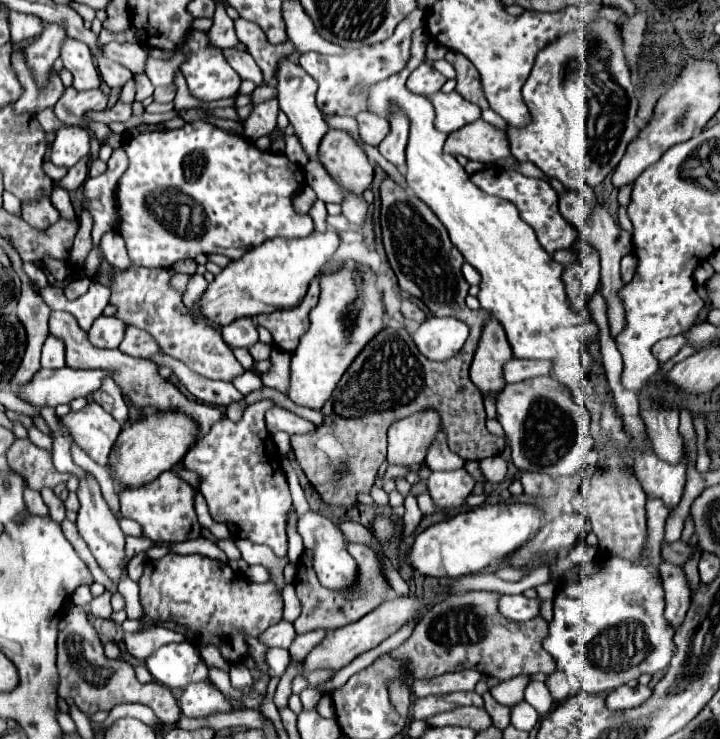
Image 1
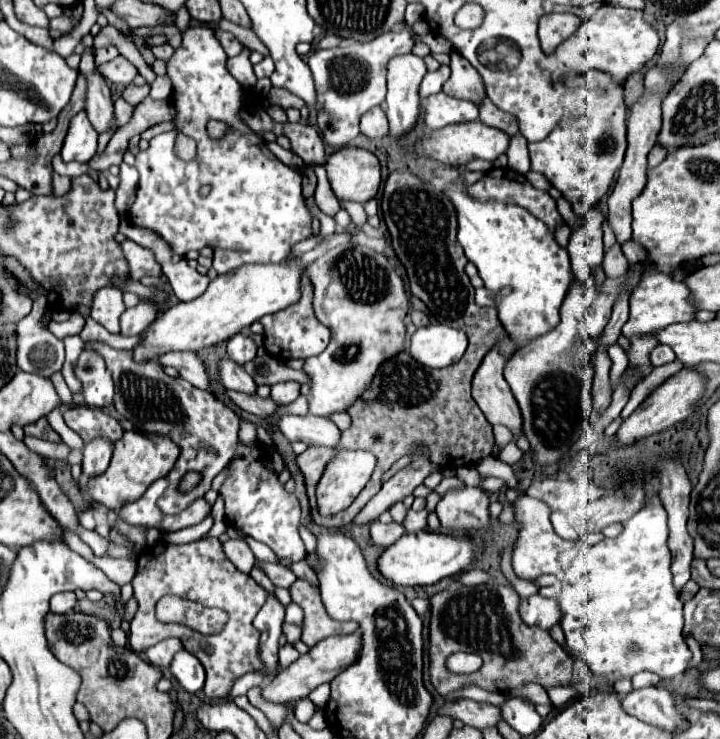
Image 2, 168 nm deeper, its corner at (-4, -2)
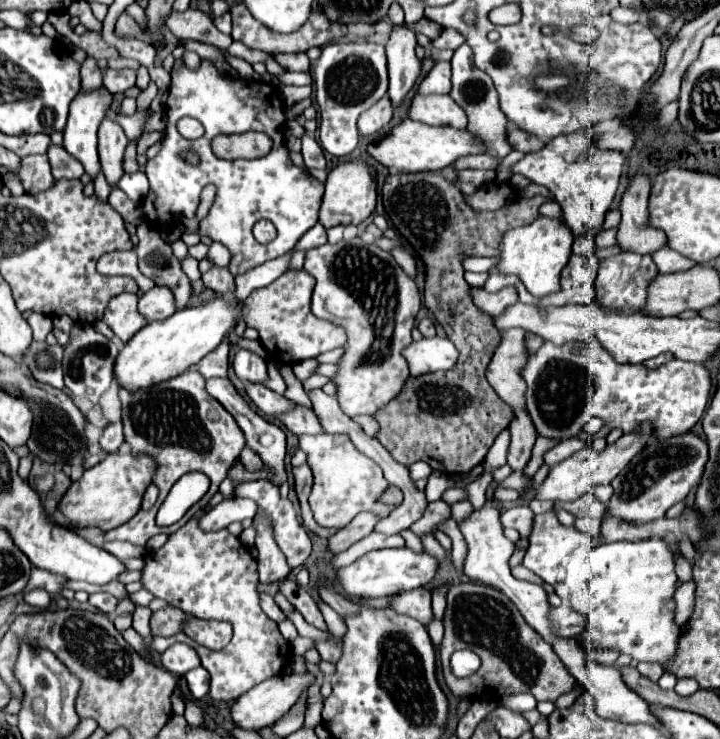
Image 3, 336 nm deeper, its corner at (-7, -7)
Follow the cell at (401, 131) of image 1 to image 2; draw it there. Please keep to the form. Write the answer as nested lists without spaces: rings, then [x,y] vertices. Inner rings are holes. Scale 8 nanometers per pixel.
[[[405,54],[405,56],[399,56],[399,58],[393,58],[387,66],[387,100],[385,100],[385,106],[387,106],[387,118],[389,118],[389,136],[393,140],[399,140],[403,138],[405,134],[409,134],[415,126],[417,126],[417,120],[421,116],[421,100],[419,100],[419,84],[423,80],[423,76],[427,74],[427,66],[425,66],[425,60],[415,56],[415,54]]]

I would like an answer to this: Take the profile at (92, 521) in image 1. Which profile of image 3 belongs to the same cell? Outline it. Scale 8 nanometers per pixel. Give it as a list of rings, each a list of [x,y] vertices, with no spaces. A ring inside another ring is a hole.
[[[110,423],[110,425],[104,429],[102,437],[100,437],[100,445],[102,445],[102,449],[106,449],[108,453],[112,453],[112,451],[116,451],[122,443],[124,443],[122,423]]]

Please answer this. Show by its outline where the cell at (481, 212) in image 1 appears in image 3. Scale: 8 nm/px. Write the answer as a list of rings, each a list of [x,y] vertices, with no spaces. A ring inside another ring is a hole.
[[[540,215],[532,223],[516,227],[504,235],[500,245],[500,263],[496,269],[502,273],[516,273],[532,295],[548,295],[552,291],[558,291],[560,287],[560,271],[570,259],[572,241],[574,237],[570,235],[570,229],[566,227],[566,223],[562,223],[562,219]]]

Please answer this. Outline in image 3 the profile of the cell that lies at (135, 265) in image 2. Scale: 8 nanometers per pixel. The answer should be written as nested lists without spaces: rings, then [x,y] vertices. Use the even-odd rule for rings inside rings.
[[[148,223],[138,225],[138,239],[140,243],[136,245],[136,253],[140,271],[154,283],[164,283],[166,287],[170,287],[178,301],[178,309],[190,307],[192,283],[182,271],[180,261],[174,257],[172,247]]]

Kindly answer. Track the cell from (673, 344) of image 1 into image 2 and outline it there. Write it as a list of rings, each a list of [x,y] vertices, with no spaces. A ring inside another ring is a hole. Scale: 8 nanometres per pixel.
[[[659,344],[653,352],[651,352],[651,364],[653,366],[663,366],[663,364],[669,364],[675,360],[675,352],[665,346],[665,344]]]

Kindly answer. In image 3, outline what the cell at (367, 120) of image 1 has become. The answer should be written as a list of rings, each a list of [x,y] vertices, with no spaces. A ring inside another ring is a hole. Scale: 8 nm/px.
[[[384,95],[378,103],[374,103],[368,111],[364,111],[358,119],[358,129],[362,135],[372,135],[380,131],[392,119],[392,101]]]

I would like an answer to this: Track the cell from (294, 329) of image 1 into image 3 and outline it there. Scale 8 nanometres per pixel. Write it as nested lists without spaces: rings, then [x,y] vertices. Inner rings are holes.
[[[286,271],[268,287],[254,289],[244,301],[244,321],[260,333],[260,343],[266,353],[278,363],[296,363],[310,357],[318,357],[330,349],[342,347],[346,343],[344,327],[318,319],[310,311],[314,279],[306,271]]]

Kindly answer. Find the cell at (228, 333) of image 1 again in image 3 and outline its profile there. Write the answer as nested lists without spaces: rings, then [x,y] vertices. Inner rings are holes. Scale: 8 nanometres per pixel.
[[[240,349],[234,355],[232,367],[244,383],[266,383],[268,381],[268,363],[252,351]]]

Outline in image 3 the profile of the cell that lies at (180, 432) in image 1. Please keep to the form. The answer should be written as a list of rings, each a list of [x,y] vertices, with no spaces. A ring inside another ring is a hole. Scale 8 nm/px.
[[[110,453],[102,463],[84,471],[84,475],[70,485],[64,497],[58,503],[58,511],[70,519],[76,529],[96,527],[100,531],[110,531],[130,521],[142,503],[142,495],[150,485],[150,471],[154,471],[152,459],[134,459],[134,455],[126,453]]]

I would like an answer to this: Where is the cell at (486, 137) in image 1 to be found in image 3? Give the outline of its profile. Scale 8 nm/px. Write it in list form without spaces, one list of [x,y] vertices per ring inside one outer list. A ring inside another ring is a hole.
[[[404,119],[384,139],[368,145],[366,151],[372,159],[376,159],[380,165],[388,169],[394,169],[398,173],[416,173],[416,171],[440,171],[452,165],[458,157],[470,153],[482,153],[482,147],[474,145],[474,139],[466,129],[458,131],[454,127],[430,127],[412,119]]]

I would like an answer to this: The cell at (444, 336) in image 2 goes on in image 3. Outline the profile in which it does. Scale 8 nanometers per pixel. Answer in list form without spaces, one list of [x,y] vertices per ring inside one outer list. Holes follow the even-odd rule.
[[[432,337],[432,339],[422,339],[418,343],[408,345],[402,355],[406,357],[410,365],[410,375],[418,377],[424,373],[432,371],[446,371],[454,367],[458,359],[458,349],[450,339],[442,337]]]

